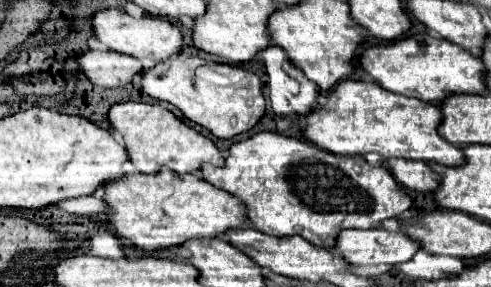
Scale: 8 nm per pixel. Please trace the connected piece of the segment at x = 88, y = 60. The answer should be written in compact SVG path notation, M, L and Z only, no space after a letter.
M90 50L78 58L88 80L102 88L120 88L132 82L134 76L144 72L142 62L118 52Z

